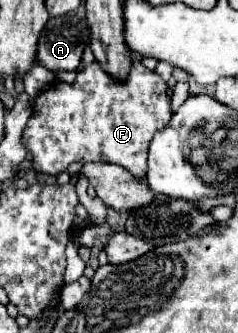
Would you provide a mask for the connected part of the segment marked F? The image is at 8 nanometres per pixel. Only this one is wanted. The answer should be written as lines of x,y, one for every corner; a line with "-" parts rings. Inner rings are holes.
133,61
127,81
119,83
111,79
99,63
81,69
73,83
55,81
47,91
39,93
33,105
33,113
23,129
23,145
33,155
33,167
37,173
59,175
75,161
105,161
127,167
135,177
143,179
147,173
147,147
155,135
167,127
171,119
171,105
167,101
167,83
141,61

